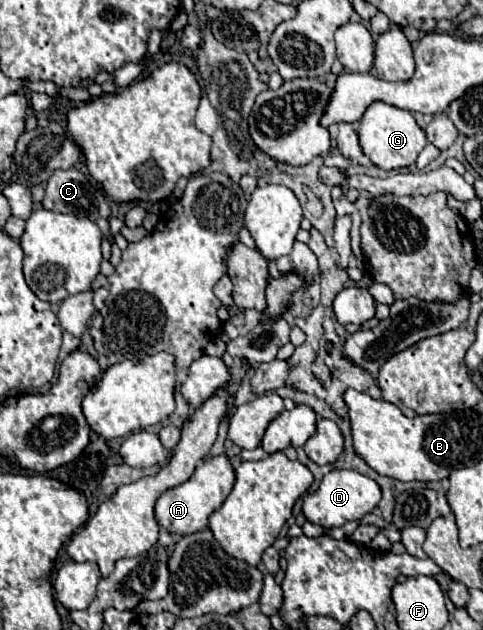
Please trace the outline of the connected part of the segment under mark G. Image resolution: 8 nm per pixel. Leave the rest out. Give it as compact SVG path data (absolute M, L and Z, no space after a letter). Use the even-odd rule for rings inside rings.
M376 101L366 109L366 113L364 113L364 117L360 119L360 125L358 125L358 137L360 137L362 151L370 157L370 161L374 165L378 165L384 171L414 165L418 153L428 143L424 129L418 127L418 123L414 121L410 111L392 107L392 105L382 103L382 101Z

